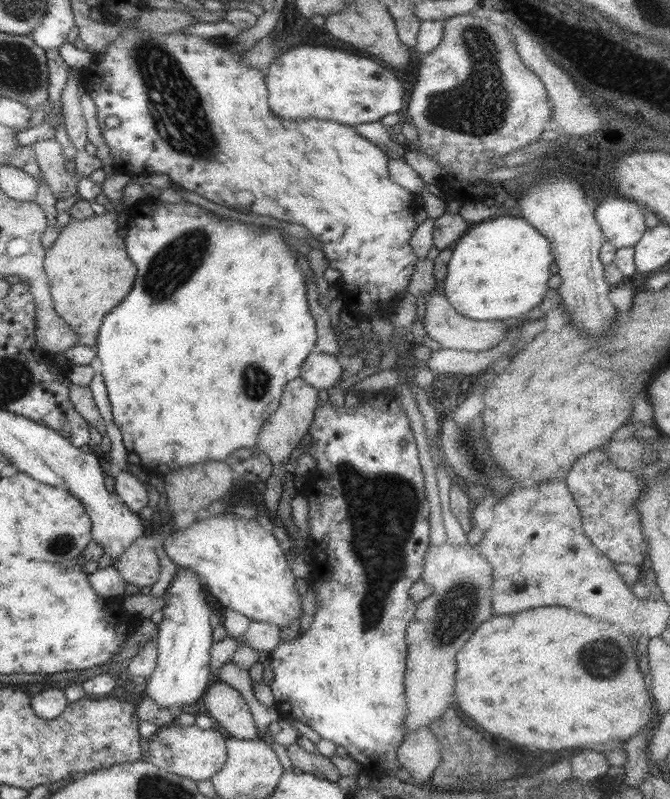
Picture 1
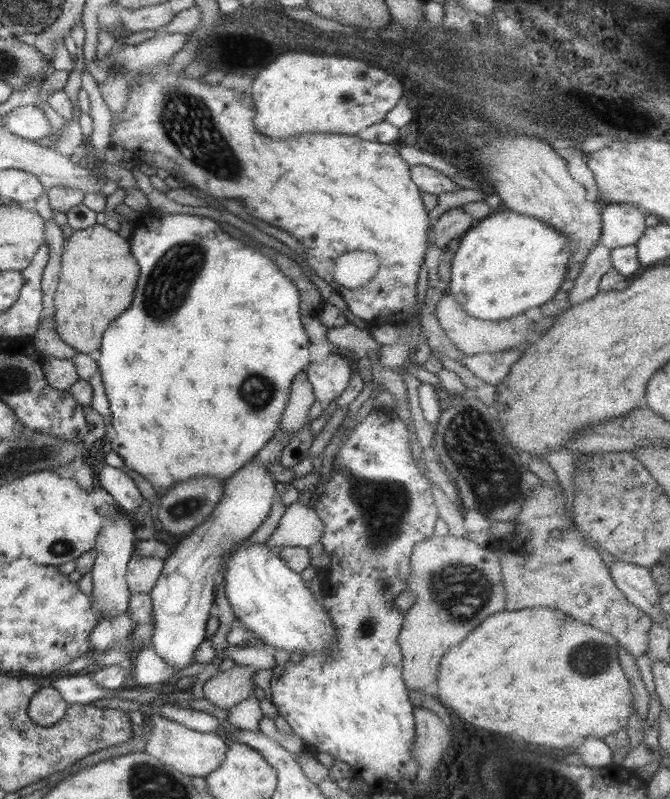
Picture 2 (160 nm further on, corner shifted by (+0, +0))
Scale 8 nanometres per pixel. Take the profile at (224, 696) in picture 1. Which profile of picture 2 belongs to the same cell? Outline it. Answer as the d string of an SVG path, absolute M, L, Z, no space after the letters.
M245 665L233 666L227 672L213 675L203 684L203 695L208 703L228 710L247 699L254 692L255 671Z

